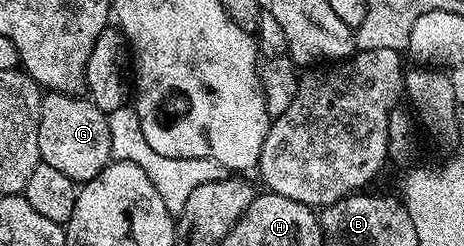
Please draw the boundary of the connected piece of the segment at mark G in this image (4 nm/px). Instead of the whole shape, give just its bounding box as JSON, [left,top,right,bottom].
[39,92,113,183]

